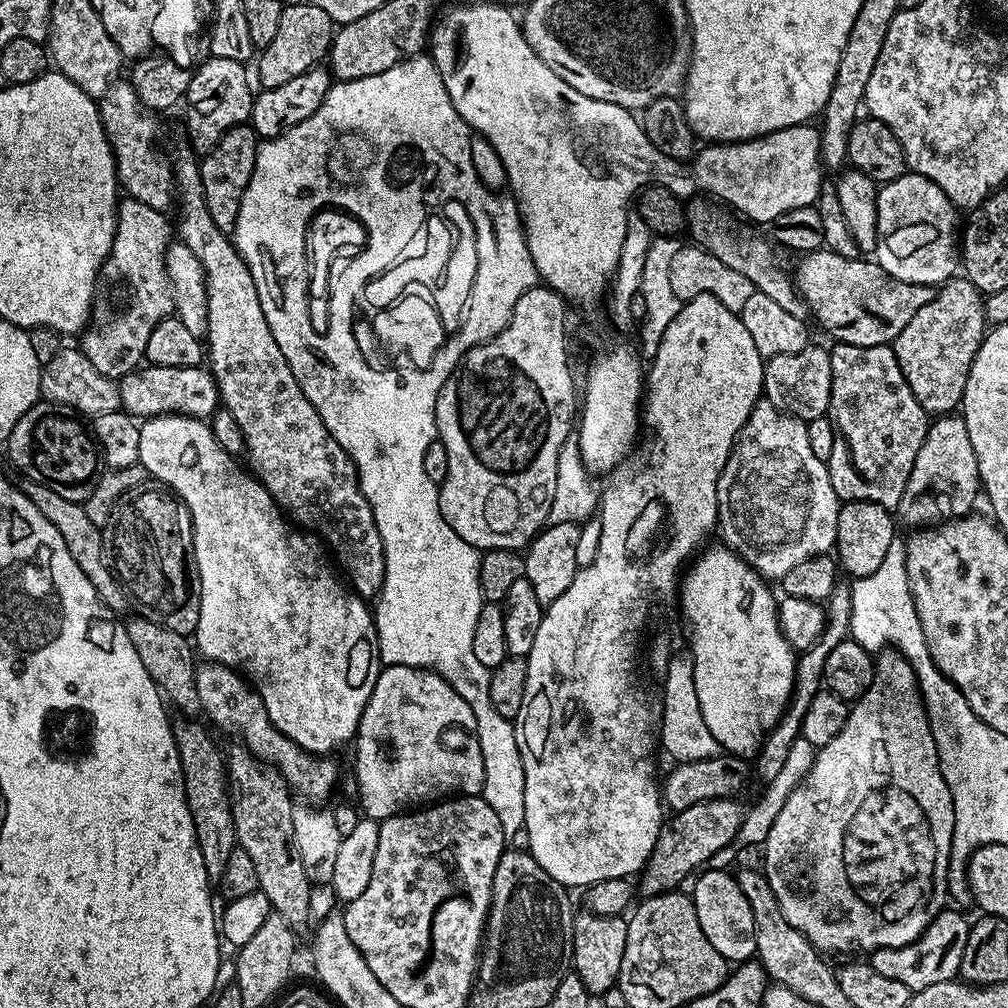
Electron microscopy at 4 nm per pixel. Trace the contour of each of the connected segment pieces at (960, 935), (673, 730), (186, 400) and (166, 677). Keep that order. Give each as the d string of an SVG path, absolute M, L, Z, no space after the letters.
M945 910L939 912L930 926L915 942L901 948L877 948L871 953L870 963L878 974L902 982L902 986L913 992L926 990L926 986L938 986L938 982L956 980L960 975L962 954L966 951L966 938L970 927L969 917L960 912Z
M673 655L668 668L662 674L664 680L664 709L658 712L658 740L673 756L673 761L705 760L721 755L719 742L710 734L706 718L702 718L702 706L698 706L698 690L694 690L694 666L691 655Z
M141 366L123 377L118 387L123 411L137 418L175 414L207 421L221 407L216 379L204 366Z
M139 614L133 617L133 620L127 621L126 624L128 637L130 642L134 642L134 650L138 650L138 658L142 658L142 666L146 666L146 674L150 674L150 678L170 701L173 709L176 707L185 717L195 717L201 707L196 685L198 656L194 651L193 641L174 630L166 630Z

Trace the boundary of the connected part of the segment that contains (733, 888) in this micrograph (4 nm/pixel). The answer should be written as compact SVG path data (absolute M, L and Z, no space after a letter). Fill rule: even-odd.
M704 870L695 880L690 895L698 914L698 926L702 926L702 934L706 934L710 946L729 962L753 959L756 955L754 910L750 910L750 902L746 902L746 894L742 894L735 875L728 870Z

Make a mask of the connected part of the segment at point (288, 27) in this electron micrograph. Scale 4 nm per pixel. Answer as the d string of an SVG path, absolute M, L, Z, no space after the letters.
M299 2L285 3L278 31L270 46L266 46L255 61L254 76L261 89L282 86L282 82L290 82L290 78L298 78L306 70L317 67L327 57L332 46L334 25L330 14L318 6L302 6Z

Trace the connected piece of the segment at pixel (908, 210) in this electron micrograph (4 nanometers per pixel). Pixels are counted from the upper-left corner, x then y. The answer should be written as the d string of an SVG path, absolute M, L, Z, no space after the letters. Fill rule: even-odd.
M909 171L900 175L877 191L877 246L874 253L878 264L882 265L894 278L914 285L940 286L953 277L958 268L958 209L952 204L940 187L935 186L924 175Z

